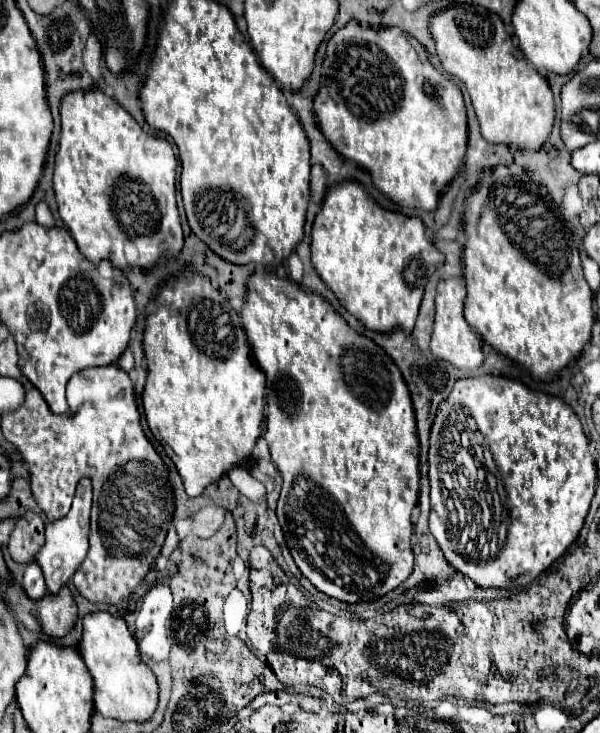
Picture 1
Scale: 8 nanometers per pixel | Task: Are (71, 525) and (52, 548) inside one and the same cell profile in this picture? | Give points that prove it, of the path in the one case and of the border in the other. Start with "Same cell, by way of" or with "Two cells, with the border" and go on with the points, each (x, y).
Same cell, by way of (60, 536)

